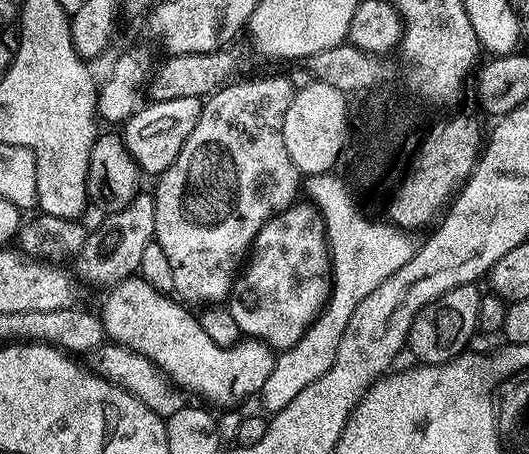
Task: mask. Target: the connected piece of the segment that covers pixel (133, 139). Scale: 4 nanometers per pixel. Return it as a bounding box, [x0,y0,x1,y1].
[124,98,203,178]

